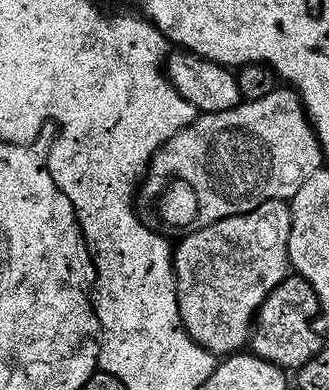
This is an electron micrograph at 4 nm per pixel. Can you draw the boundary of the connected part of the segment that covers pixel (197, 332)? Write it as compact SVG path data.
M271 199L265 205L225 221L217 221L200 231L186 236L180 247L173 251L175 283L179 294L179 312L183 327L191 334L191 340L216 357L230 357L248 346L253 334L253 324L259 310L265 305L269 293L289 278L292 270L289 257L291 236L291 209L286 202Z

